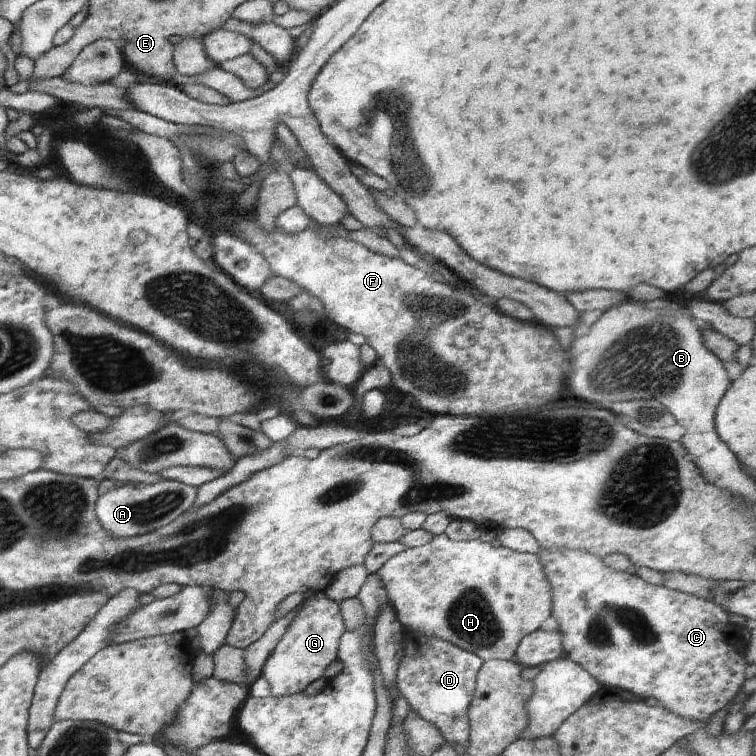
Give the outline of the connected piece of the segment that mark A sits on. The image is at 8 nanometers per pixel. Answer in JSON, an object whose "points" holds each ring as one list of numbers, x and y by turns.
{"points":[[170,479,154,484,124,484,97,498,95,516,102,528,117,539,140,536,170,524,190,510,196,495,197,488]]}

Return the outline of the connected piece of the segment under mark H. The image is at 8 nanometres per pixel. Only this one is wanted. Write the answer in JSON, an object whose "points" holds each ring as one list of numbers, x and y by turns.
{"points":[[442,533,435,535,430,542,419,547,409,547,408,550,391,557,376,574,382,579,387,592,388,602,395,610,398,620,402,623,406,631,419,633,424,637,434,637,452,643,462,650,471,652,479,656,483,661,488,659,502,659,503,661,514,660,518,643,527,634,538,630,546,621,552,621,551,611,551,588,547,581,542,563,537,554,521,553,506,548,505,546,493,546,491,542,482,538,470,539,469,541,453,541]]}

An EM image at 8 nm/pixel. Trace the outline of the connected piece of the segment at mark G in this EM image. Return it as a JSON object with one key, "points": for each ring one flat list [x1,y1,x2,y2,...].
{"points":[[323,590,315,595,308,594,288,625,286,634,262,667,261,675,269,680,271,696,302,693,311,682,322,678,324,669,337,659,338,643,344,631,346,628,339,606]]}

